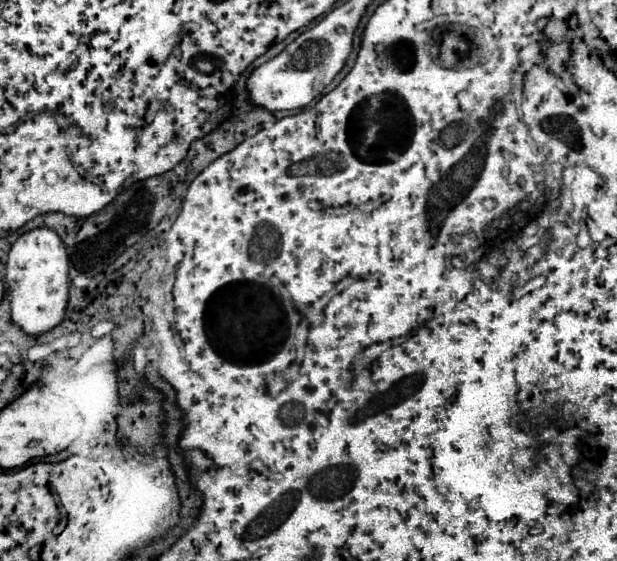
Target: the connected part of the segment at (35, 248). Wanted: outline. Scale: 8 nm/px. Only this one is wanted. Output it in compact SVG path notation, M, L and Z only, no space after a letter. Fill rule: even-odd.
M36 228L22 234L10 248L6 282L12 292L12 320L26 334L38 336L64 320L68 304L68 254L58 234L50 228Z

